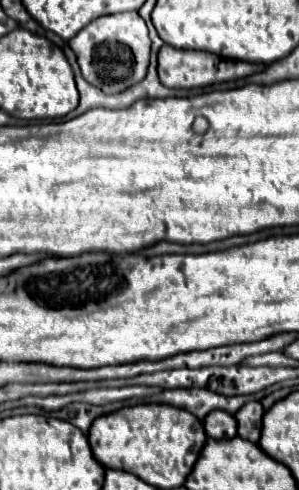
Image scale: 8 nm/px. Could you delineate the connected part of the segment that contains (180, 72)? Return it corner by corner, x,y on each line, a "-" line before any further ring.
164,45
158,53
158,75
162,85
170,89
192,89
192,87
206,87
212,83
222,83
230,79
240,79
246,75
252,75
256,71
264,69
260,63
248,63
248,61
232,61
232,59
220,59
214,53
208,51
190,51
190,49
176,49
170,45

